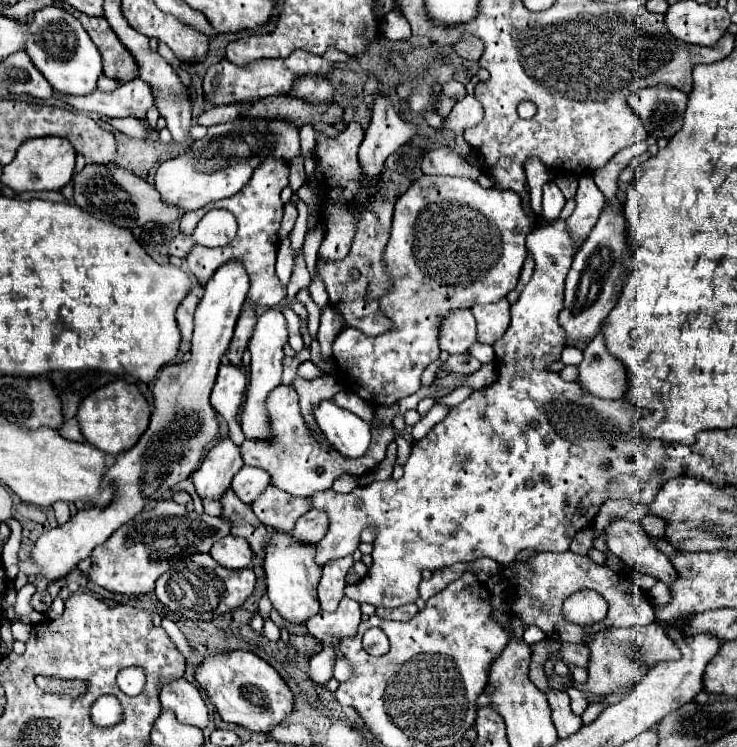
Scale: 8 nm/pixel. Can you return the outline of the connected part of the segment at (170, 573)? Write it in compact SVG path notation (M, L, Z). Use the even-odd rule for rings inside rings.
M194 553L178 565L172 565L158 581L156 581L156 597L162 605L166 605L170 611L176 611L190 619L212 619L214 615L222 615L226 611L232 611L252 595L254 591L254 571L252 569L226 569L218 565L210 555Z

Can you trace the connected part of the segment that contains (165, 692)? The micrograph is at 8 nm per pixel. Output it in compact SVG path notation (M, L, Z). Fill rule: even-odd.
M186 679L172 681L160 691L162 709L170 709L180 723L204 729L208 725L208 707L200 691Z

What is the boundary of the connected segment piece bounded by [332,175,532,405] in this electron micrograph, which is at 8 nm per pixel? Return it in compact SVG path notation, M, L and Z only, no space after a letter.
M422 175L416 179L394 207L392 235L384 249L384 267L390 277L390 287L380 297L380 309L394 327L376 337L368 337L354 327L342 329L332 345L340 379L372 405L392 405L416 393L420 389L422 371L440 355L440 321L454 309L470 309L476 303L496 303L506 297L508 291L516 287L528 257L526 235L530 231L532 223L522 209L520 197L512 191L482 189L476 181L464 177Z

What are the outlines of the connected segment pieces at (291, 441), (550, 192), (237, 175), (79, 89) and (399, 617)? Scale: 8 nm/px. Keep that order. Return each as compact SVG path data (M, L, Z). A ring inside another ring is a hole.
M284 385L272 389L266 400L266 409L270 419L272 439L246 439L240 445L240 453L242 453L242 459L246 465L266 469L272 475L272 483L290 495L308 497L310 493L316 493L318 489L332 487L332 481L342 473L352 473L352 475L360 477L364 473L372 471L384 459L388 443L394 439L392 425L380 425L374 415L372 423L370 423L372 439L368 453L360 459L350 461L350 459L342 459L342 455L338 455L338 451L328 453L328 449L310 435L310 431L304 425L298 394L294 389L284 387Z
M548 181L548 183L544 185L542 217L544 217L546 221L554 221L554 219L558 219L558 217L560 217L560 211L564 209L564 203L566 203L566 199L564 199L562 191L560 191L552 181Z
M240 117L234 121L208 127L208 135L194 143L186 153L162 161L154 185L162 199L186 211L200 209L212 201L228 199L236 195L252 177L254 169L268 157L276 161L292 161L302 155L300 131L290 121L266 121Z
M50 5L36 11L28 19L26 53L38 71L48 79L54 91L62 95L88 95L96 89L96 81L102 75L102 57L80 25L80 21L62 5Z
M400 605L394 609L386 609L386 607L378 607L376 615L382 619L394 619L394 621L410 621L414 615L418 613L416 605Z

